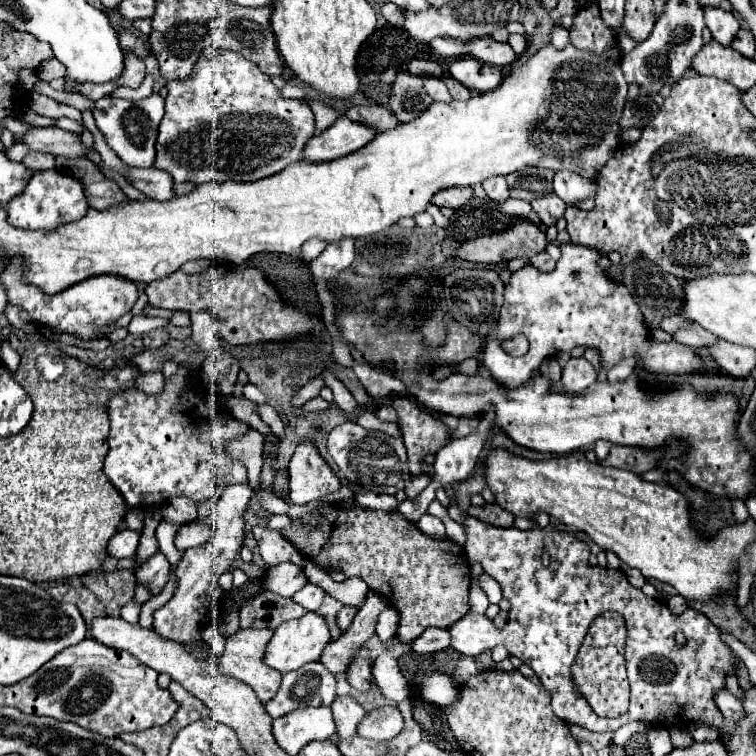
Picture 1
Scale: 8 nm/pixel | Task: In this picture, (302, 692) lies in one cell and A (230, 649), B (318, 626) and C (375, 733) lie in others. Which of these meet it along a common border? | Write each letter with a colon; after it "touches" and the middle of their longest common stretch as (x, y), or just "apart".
A: touches (276, 691)
B: touches (301, 666)
C: apart

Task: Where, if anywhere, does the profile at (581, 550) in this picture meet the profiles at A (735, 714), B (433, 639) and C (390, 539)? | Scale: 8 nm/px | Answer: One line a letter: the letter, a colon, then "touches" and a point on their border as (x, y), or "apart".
A: touches (716, 703)
B: touches (450, 637)
C: touches (458, 619)

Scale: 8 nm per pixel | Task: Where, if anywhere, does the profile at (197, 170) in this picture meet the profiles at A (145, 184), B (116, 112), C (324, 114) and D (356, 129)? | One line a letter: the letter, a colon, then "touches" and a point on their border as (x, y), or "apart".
A: touches (166, 172)
B: touches (158, 130)
C: touches (313, 116)
D: touches (305, 146)

